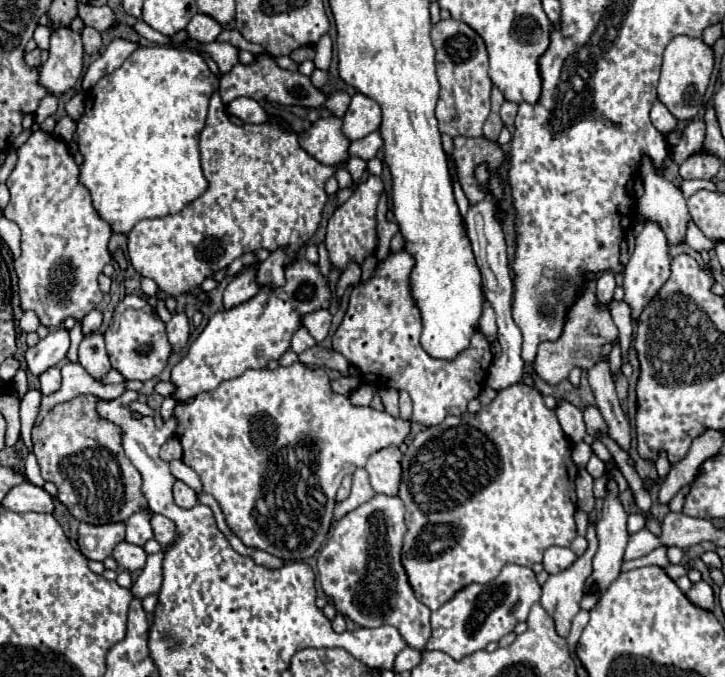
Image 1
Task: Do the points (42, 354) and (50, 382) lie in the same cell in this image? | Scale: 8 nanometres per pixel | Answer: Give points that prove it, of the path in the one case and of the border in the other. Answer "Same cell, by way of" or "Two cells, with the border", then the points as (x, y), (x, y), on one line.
Two cells, with the border (40, 379), (41, 376), (49, 368), (60, 366)

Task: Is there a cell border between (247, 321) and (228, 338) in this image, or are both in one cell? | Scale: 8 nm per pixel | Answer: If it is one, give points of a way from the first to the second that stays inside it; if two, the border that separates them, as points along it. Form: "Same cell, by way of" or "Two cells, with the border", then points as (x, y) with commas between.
Same cell, by way of (237, 334)

